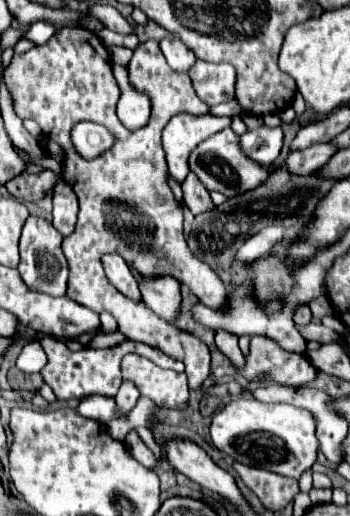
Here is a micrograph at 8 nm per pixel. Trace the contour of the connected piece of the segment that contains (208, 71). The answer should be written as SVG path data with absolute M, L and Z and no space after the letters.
M196 61L190 69L190 79L196 95L206 105L218 105L234 99L236 71L228 63Z

